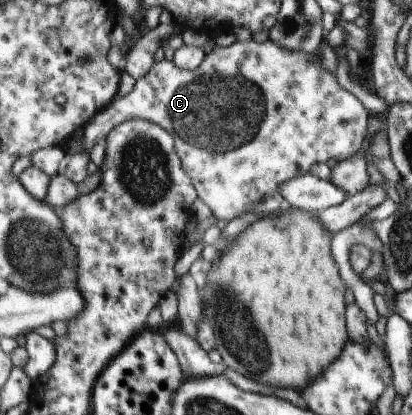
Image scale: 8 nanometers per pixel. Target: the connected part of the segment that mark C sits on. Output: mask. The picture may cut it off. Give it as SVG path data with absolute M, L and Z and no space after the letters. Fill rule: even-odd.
M250 39L243 43L241 41L234 42L229 47L215 47L210 53L206 54L204 63L202 63L196 71L180 69L180 67L177 67L172 60L166 61L166 59L163 59L162 61L155 63L154 67L152 67L152 70L146 75L146 77L142 77L137 81L136 86L131 93L128 93L126 97L117 97L113 104L102 109L102 112L99 112L97 116L94 117L94 120L90 121L89 125L86 125L86 129L83 130L82 134L82 151L71 157L64 174L70 179L70 181L74 181L74 183L82 183L82 181L88 177L88 161L91 161L90 151L94 149L94 145L96 145L98 141L102 141L102 139L107 140L110 133L113 132L118 125L125 123L127 120L146 119L147 121L152 121L154 124L160 125L163 129L168 130L169 133L173 135L175 146L177 147L180 160L182 161L183 169L192 179L193 185L197 187L199 199L210 208L216 219L223 220L227 223L232 219L250 213L250 209L252 209L254 205L258 205L266 195L278 193L286 181L292 181L293 179L296 179L296 177L306 175L306 173L311 172L312 167L318 165L318 163L326 163L327 161L330 161L330 159L337 162L348 160L360 151L362 145L364 145L364 137L368 127L368 111L366 111L364 103L362 103L356 95L352 95L350 91L346 91L346 89L343 89L338 85L334 73L335 71L328 71L322 66L321 56L322 55L316 57L315 53L290 51L290 49L284 49L284 47L276 45L276 43L270 39L264 43L256 43L256 41Z

